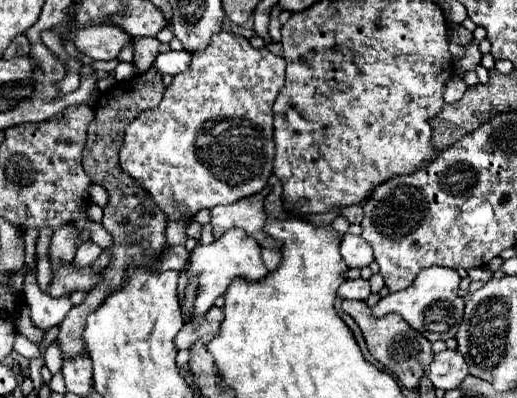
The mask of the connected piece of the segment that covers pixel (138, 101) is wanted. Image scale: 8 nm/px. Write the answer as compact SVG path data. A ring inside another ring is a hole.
M150 68L148 72L134 76L130 80L118 82L114 84L110 90L102 92L94 104L94 120L88 126L88 140L86 140L86 148L82 152L82 166L86 170L86 174L92 178L92 182L100 184L106 188L108 192L108 204L104 206L104 218L102 218L102 226L114 236L114 248L110 250L114 260L112 264L104 270L104 280L102 284L98 284L98 288L94 288L84 304L74 306L66 320L60 324L60 334L56 338L56 342L62 348L62 356L64 360L76 358L76 356L84 356L86 354L86 344L82 340L82 332L86 326L86 316L90 312L94 312L112 292L122 288L122 282L126 280L126 270L128 268L136 268L142 264L148 264L164 246L166 246L166 238L164 238L164 230L166 230L166 216L164 212L154 204L154 200L150 200L146 196L146 192L142 192L142 188L138 188L136 180L130 180L126 174L122 174L120 164L118 164L118 150L122 146L122 138L124 138L124 130L126 126L144 110L158 106L158 102L162 100L164 94L164 84L162 84L162 76L154 72L154 68Z

